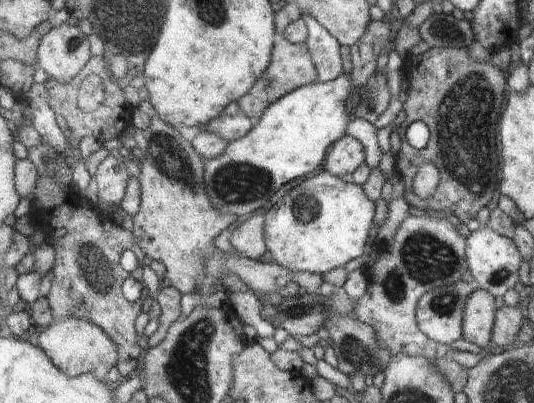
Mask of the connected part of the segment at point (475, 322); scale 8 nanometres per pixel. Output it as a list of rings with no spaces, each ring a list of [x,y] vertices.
[[[476,285],[464,306],[464,340],[474,342],[480,348],[488,344],[494,322],[494,295]]]

